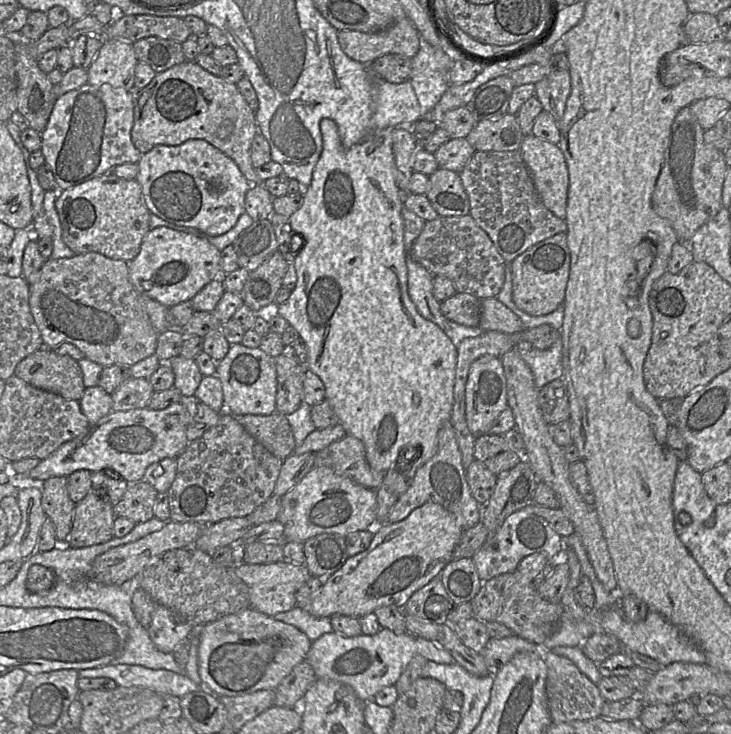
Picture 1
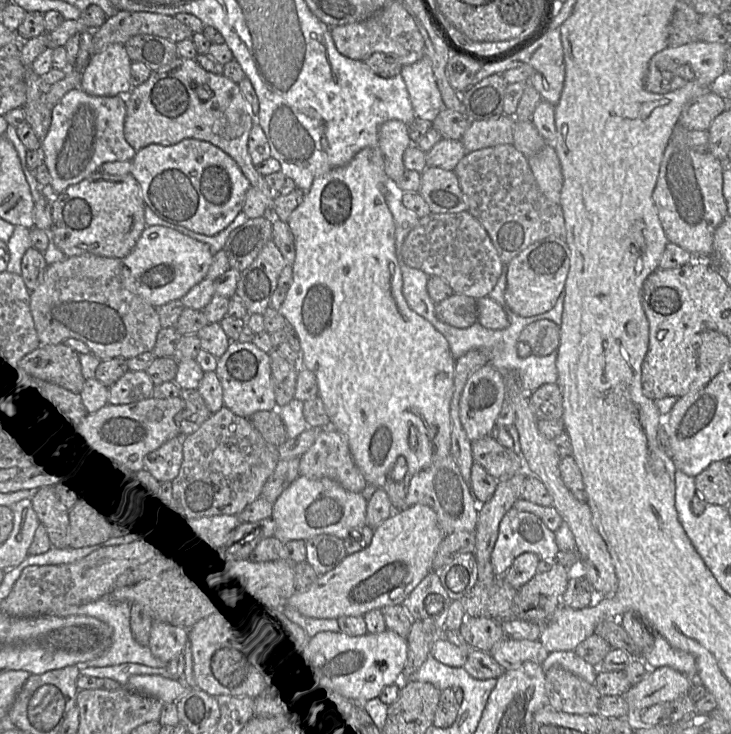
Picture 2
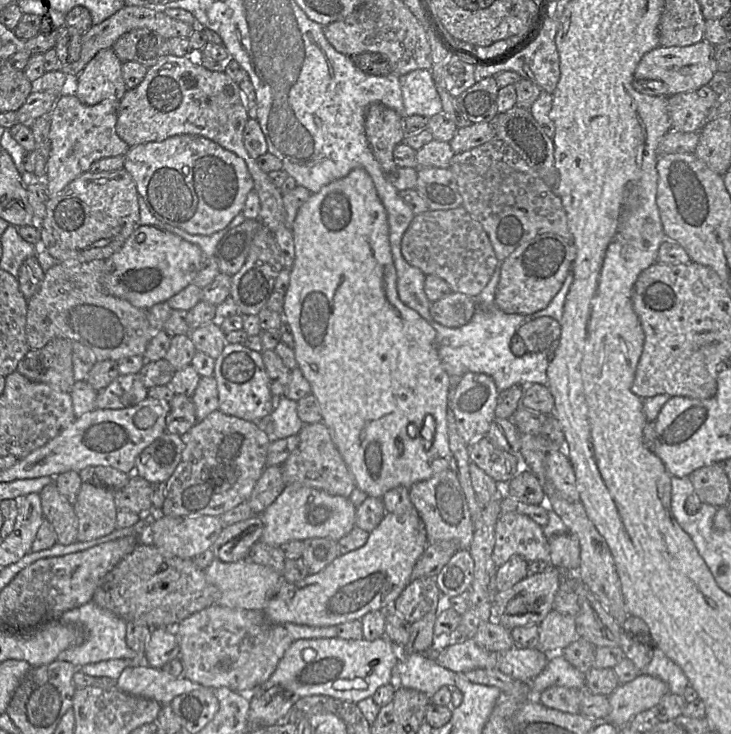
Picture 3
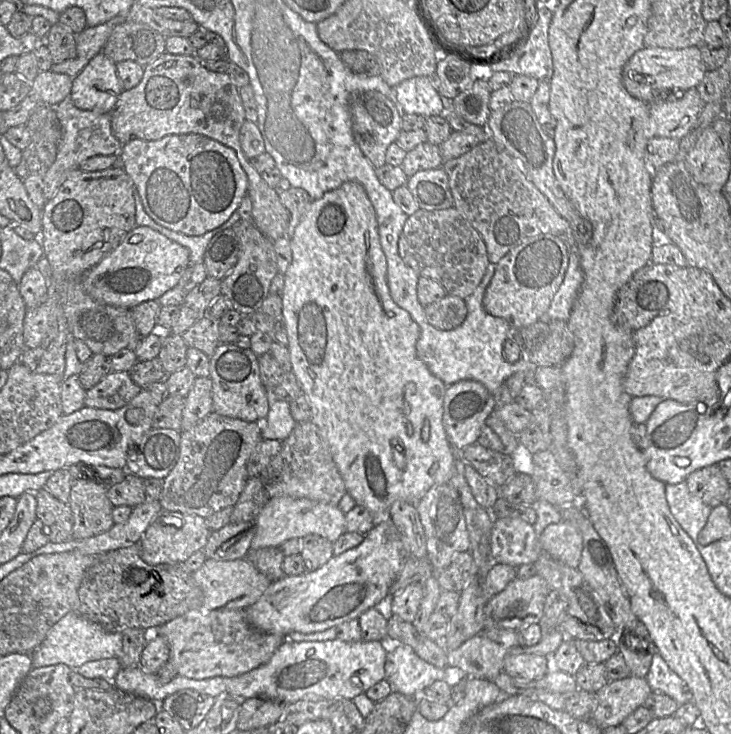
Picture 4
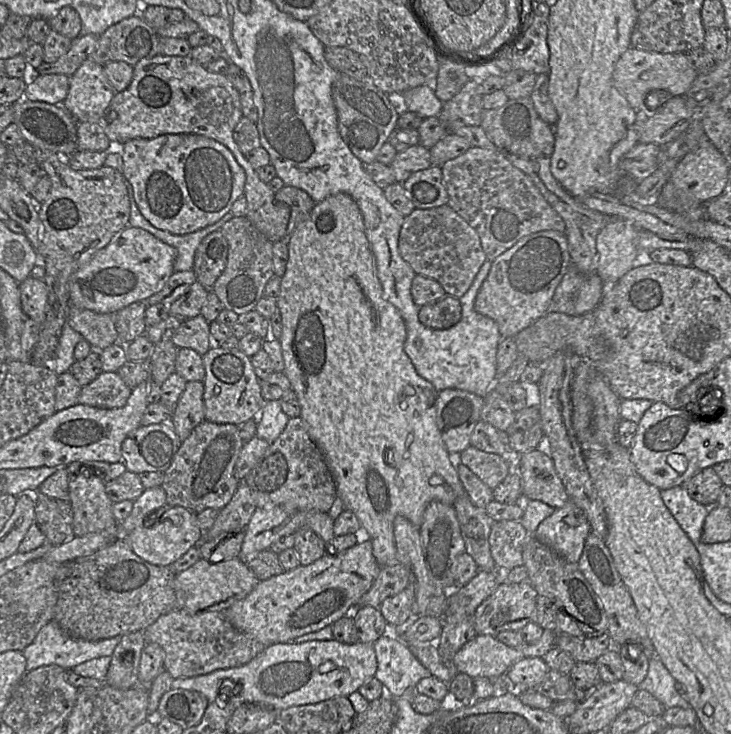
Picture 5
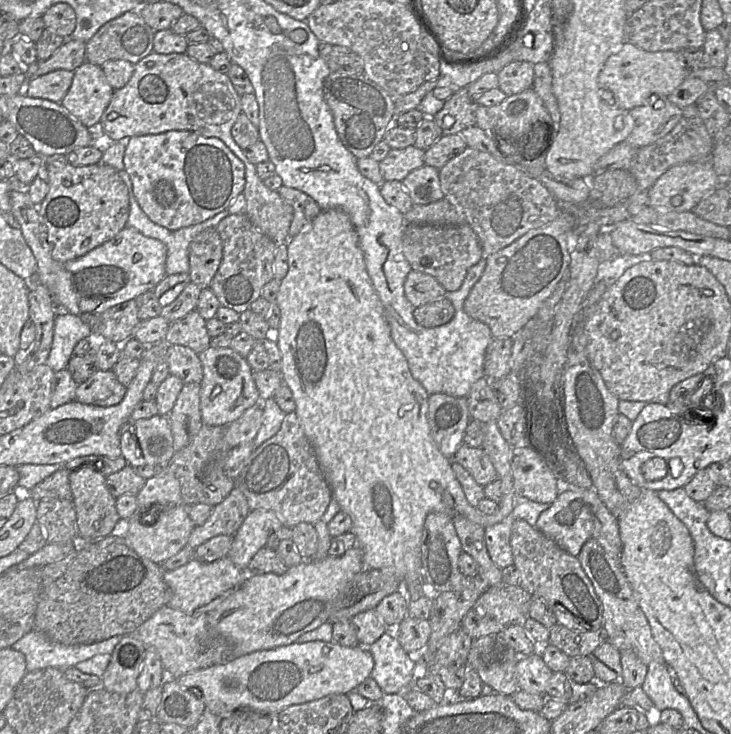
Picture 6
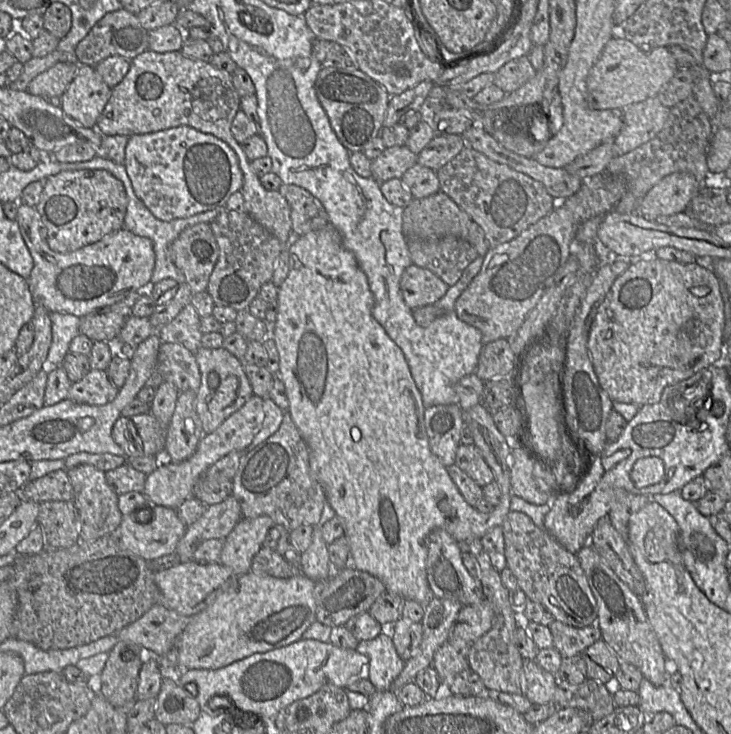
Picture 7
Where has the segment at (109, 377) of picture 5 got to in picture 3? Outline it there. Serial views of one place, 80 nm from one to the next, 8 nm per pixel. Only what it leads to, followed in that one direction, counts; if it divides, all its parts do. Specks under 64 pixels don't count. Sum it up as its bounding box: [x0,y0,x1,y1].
[96,373,148,409]

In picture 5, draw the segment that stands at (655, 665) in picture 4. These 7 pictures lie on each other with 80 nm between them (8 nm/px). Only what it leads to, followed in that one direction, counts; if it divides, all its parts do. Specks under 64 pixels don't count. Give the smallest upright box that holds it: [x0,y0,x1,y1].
[638,656,690,708]

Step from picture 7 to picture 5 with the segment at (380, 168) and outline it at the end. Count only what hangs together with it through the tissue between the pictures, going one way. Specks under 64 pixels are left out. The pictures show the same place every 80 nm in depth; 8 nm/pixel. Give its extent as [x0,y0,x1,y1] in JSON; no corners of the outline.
[389,144,432,183]

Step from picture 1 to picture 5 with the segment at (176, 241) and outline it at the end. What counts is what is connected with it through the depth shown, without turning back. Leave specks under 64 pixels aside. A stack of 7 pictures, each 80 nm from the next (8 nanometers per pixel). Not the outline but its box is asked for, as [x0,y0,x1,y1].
[70,225,177,313]

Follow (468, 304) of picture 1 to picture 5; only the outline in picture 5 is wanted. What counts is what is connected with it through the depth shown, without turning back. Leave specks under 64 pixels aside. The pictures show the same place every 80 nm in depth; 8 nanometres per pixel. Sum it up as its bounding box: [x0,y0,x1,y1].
[418,294,462,329]

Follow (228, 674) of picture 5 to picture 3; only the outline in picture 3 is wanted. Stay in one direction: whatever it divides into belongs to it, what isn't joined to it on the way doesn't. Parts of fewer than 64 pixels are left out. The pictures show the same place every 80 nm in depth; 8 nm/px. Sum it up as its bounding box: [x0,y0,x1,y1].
[116,636,399,705]

